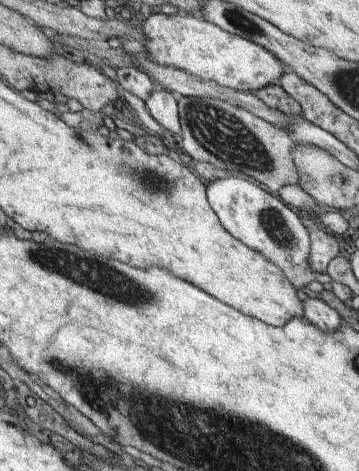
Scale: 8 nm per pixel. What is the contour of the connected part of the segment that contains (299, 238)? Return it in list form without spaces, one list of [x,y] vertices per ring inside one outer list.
[[[239,176],[218,178],[207,185],[206,195],[227,232],[249,248],[255,248],[255,252],[263,254],[263,258],[271,260],[275,266],[279,266],[295,288],[307,288],[307,284],[313,281],[331,282],[326,273],[313,274],[309,270],[310,234],[299,216],[283,202],[279,202],[277,196],[261,190],[257,182]]]

